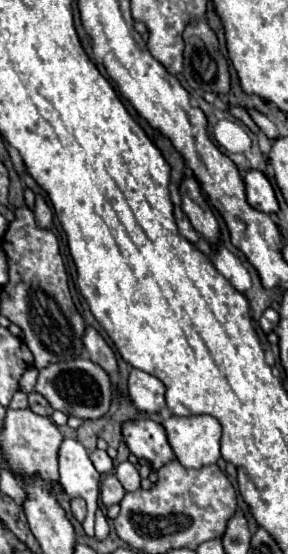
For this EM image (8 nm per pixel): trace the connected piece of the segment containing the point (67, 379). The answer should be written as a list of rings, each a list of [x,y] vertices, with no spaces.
[[[76,358],[42,368],[38,374],[36,392],[40,392],[54,410],[62,410],[68,416],[80,416],[84,420],[104,416],[112,402],[112,384],[108,374],[98,364],[92,364],[92,360],[88,358]]]

